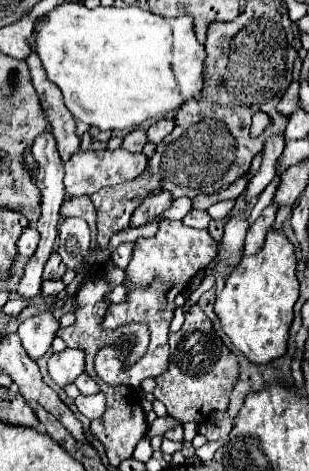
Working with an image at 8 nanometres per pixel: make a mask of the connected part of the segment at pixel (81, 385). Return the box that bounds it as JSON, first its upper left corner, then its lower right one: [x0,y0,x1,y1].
[74,373,98,395]

